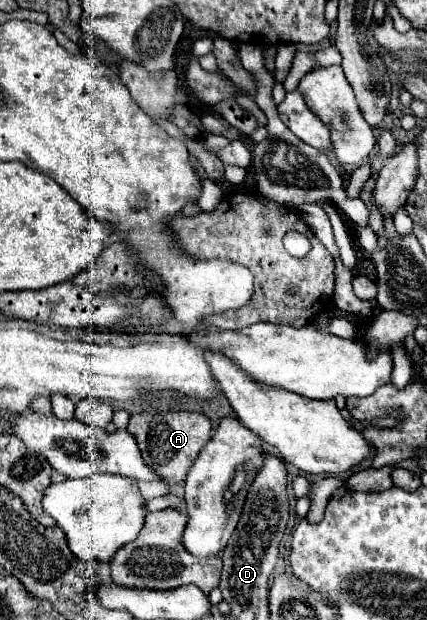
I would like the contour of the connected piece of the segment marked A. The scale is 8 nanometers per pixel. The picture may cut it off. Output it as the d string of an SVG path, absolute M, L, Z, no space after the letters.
M162 411L162 413L140 413L132 415L128 423L128 431L136 437L142 457L158 475L162 475L168 483L184 481L188 469L198 457L200 449L210 441L212 423L204 413L196 411Z

